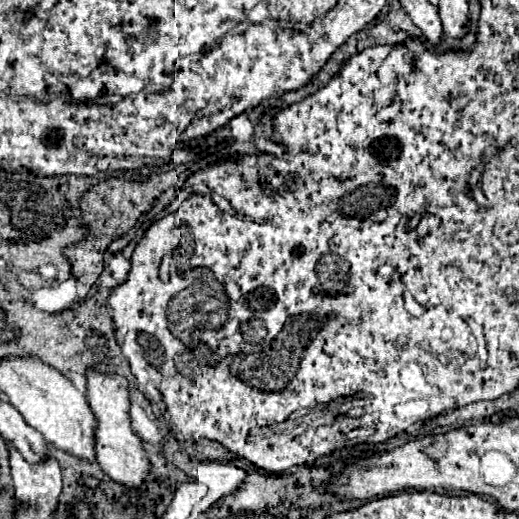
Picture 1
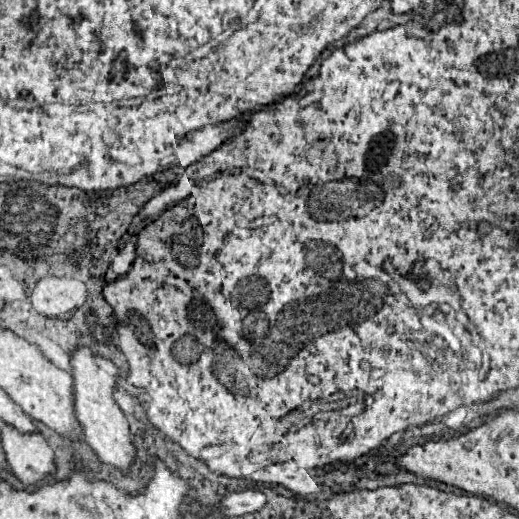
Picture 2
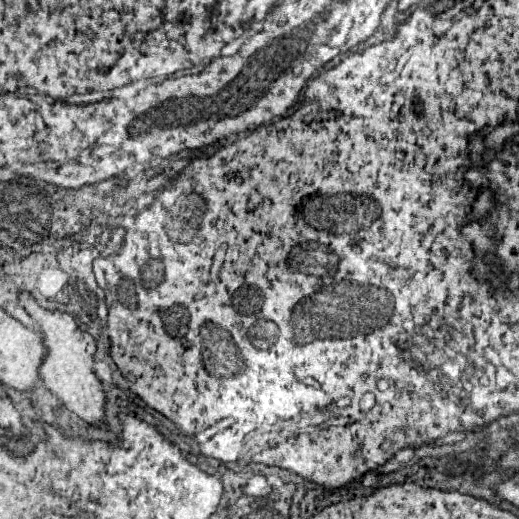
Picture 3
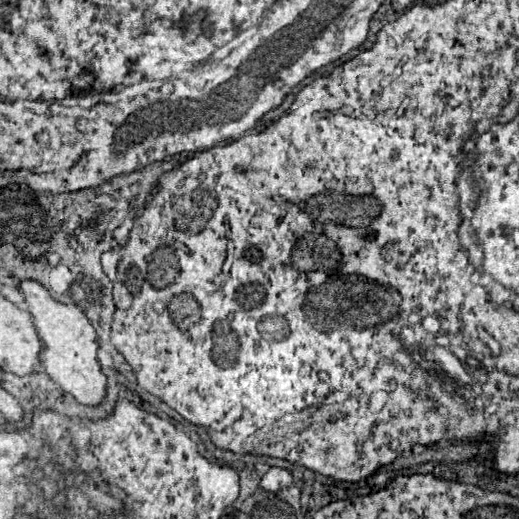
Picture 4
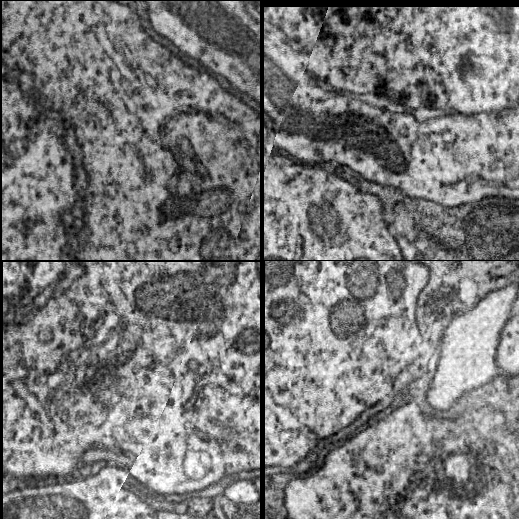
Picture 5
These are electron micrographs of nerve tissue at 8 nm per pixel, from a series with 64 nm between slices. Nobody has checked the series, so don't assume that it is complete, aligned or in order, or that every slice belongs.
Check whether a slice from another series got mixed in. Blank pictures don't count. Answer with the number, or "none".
none

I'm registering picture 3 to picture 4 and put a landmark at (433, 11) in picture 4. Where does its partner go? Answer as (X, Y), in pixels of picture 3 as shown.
(442, 7)

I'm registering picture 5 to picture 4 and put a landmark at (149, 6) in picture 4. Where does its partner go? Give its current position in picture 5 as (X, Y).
(360, 17)

